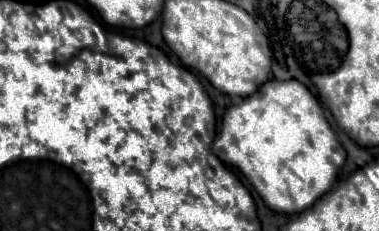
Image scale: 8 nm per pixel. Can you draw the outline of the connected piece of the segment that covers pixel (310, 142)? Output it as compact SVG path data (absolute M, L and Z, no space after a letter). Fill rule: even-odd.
M267 80L259 92L245 98L241 104L227 108L211 150L221 162L237 168L271 210L287 214L313 206L327 190L331 190L337 172L345 162L345 150L327 124L319 100L299 80Z

